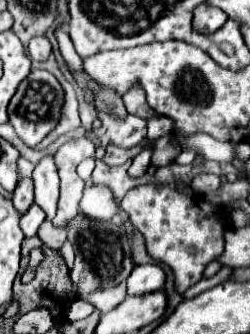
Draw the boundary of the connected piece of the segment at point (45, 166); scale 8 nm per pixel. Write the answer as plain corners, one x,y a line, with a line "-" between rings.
53,156
43,158
35,166
33,182
35,182
35,204
45,212
45,220
51,222
55,216
57,198
59,198
59,178
57,178

